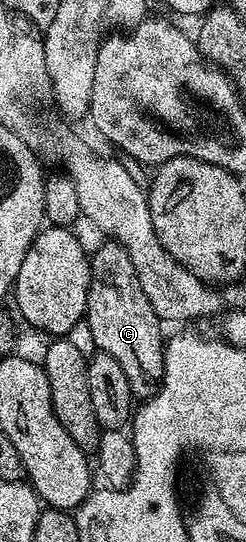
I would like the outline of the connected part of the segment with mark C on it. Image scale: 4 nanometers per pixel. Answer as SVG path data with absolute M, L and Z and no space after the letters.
M106 242L90 256L90 289L86 303L84 323L92 330L92 338L97 351L108 354L120 362L124 370L124 378L128 378L128 386L139 401L149 400L162 385L164 374L164 335L163 321L158 319L156 310L152 310L152 302L148 302L148 294L144 294L140 286L140 278L136 274L136 266L132 266L132 258L128 258L128 250L122 244Z

